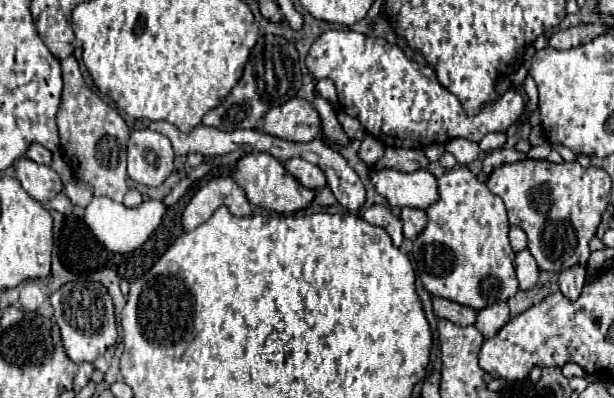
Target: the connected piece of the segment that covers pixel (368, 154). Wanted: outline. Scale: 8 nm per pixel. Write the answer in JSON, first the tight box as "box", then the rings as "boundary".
{"box":[358,134,382,166],"boundary":[[[368,134],[368,136],[364,138],[364,142],[362,142],[362,146],[360,146],[358,154],[360,154],[360,158],[362,158],[368,166],[376,164],[376,162],[380,160],[380,154],[382,154],[380,140],[376,140],[376,138],[372,138],[372,136]]]}

